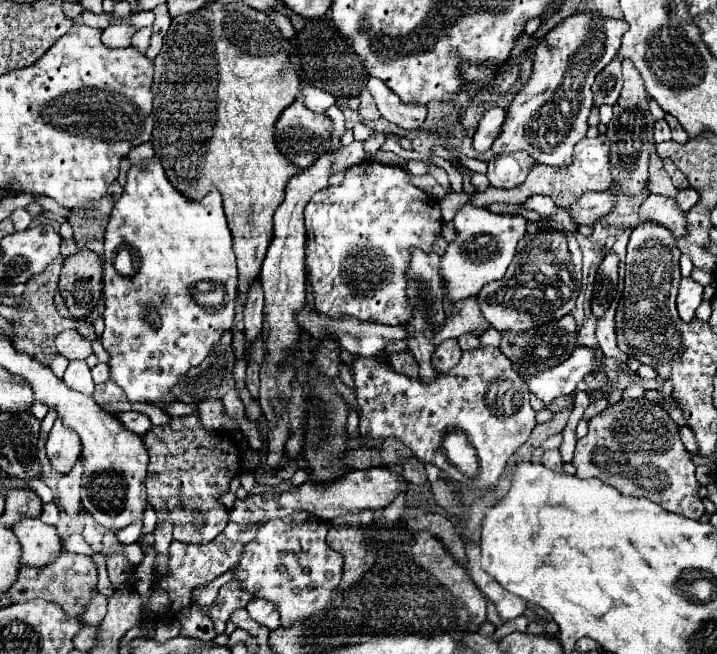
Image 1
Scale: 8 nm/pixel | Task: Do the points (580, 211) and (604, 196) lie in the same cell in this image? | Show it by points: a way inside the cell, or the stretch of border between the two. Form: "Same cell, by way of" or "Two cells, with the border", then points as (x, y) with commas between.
Same cell, by way of (581, 212), (598, 210)

